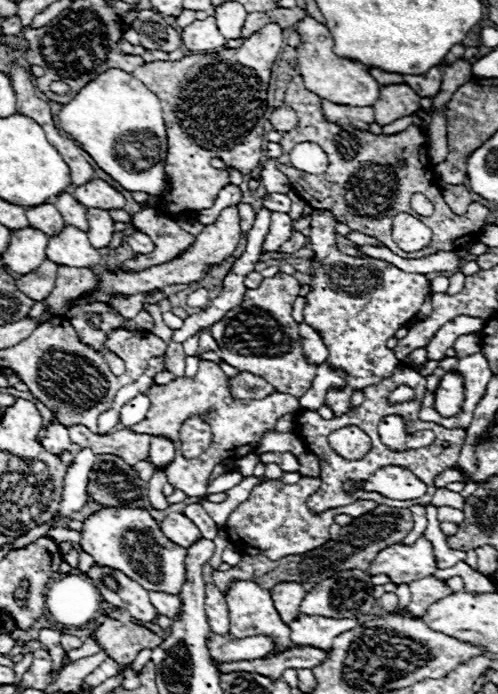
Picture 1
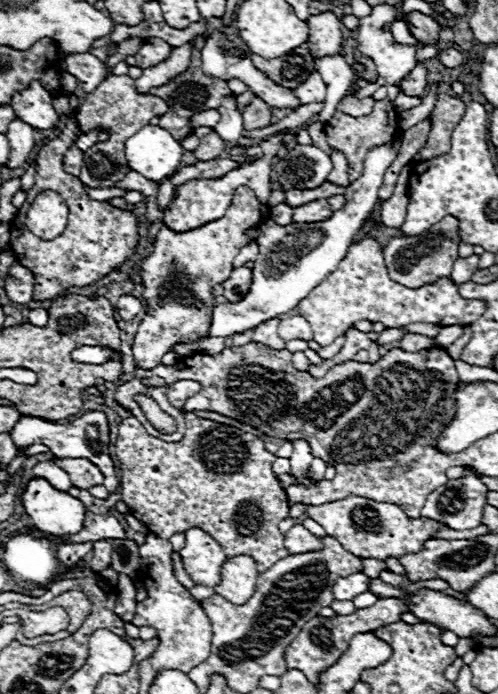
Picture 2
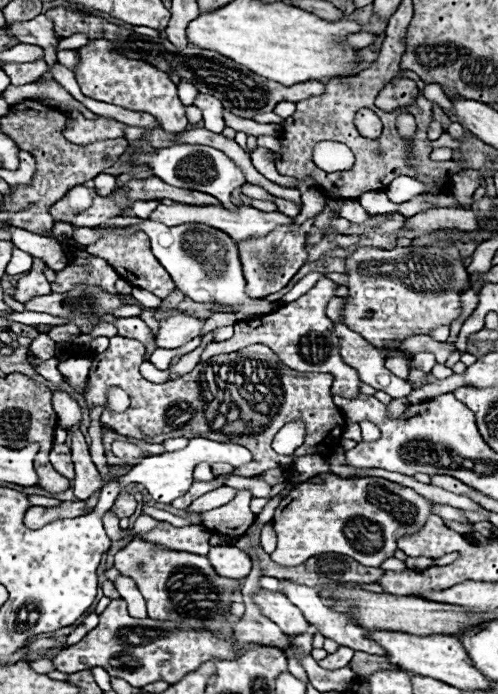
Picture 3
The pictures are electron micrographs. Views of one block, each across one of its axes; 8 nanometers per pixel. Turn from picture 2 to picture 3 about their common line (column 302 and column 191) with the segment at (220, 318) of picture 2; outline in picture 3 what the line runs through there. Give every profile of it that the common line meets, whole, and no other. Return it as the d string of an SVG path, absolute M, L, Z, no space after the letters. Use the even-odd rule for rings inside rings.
M146 220L140 224L152 242L154 256L162 262L162 266L172 276L178 290L184 292L184 296L192 298L194 302L222 302L224 306L232 308L238 320L256 318L262 314L270 314L274 304L268 300L252 300L244 292L244 276L242 276L242 264L238 258L238 248L234 240L206 224L180 224L180 226L164 226L160 222Z

